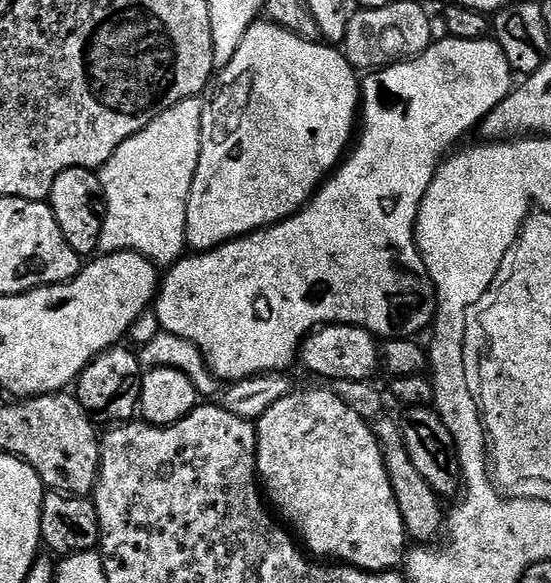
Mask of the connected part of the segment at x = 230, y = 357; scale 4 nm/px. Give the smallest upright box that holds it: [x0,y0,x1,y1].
[153,37,513,381]

